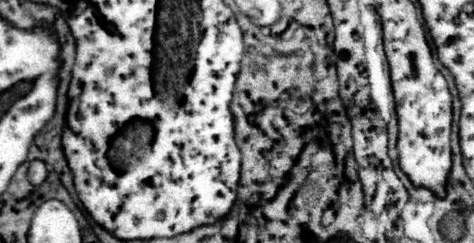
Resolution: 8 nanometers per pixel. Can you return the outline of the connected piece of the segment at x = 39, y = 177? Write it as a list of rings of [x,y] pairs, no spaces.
[[[34,160],[30,162],[30,168],[28,168],[28,180],[30,182],[44,182],[48,170],[46,170],[46,164],[40,162],[40,160]]]

